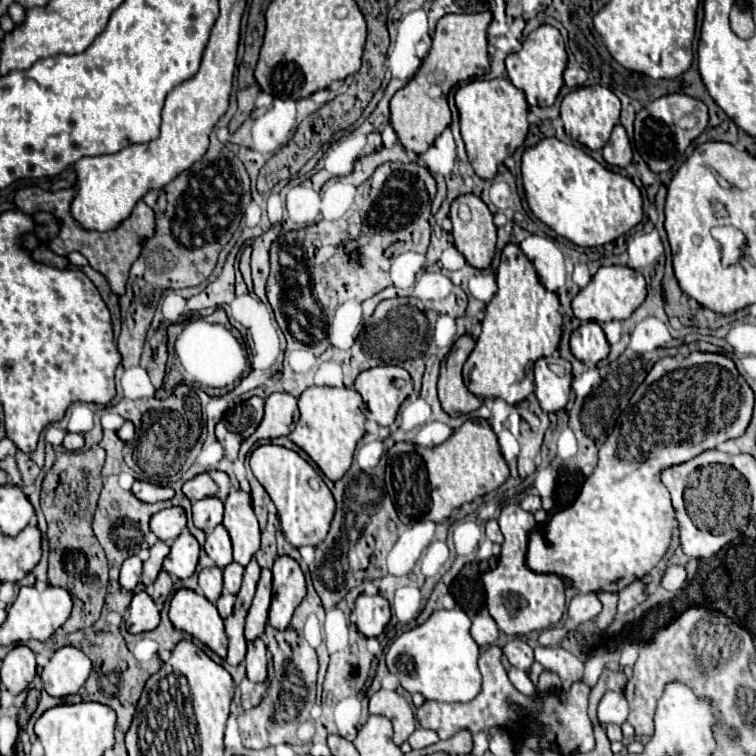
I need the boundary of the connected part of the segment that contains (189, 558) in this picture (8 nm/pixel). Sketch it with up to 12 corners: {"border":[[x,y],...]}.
{"border":[[188,529],[172,543],[164,571],[180,579],[198,565],[200,543]]}

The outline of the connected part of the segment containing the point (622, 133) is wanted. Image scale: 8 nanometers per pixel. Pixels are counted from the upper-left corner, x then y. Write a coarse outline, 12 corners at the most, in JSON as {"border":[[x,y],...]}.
{"border":[[616,125],[602,149],[608,165],[632,163],[632,147],[622,125]]}

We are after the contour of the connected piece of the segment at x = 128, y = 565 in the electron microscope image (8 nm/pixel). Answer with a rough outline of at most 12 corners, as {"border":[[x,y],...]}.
{"border":[[138,555],[120,569],[120,585],[132,591],[142,575]]}

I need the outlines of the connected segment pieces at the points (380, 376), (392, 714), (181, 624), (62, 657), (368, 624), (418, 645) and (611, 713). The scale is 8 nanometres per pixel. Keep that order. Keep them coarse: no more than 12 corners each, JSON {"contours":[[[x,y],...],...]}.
{"contours":[[[396,365],[358,375],[356,391],[368,419],[392,425],[412,393],[412,379]],[[380,689],[370,713],[392,721],[396,745],[416,729],[412,707],[396,691]],[[178,589],[170,621],[226,657],[224,621],[214,603]],[[60,647],[42,671],[48,695],[78,693],[92,671],[76,647]],[[358,595],[356,627],[378,637],[390,621],[386,597]],[[456,603],[404,631],[386,665],[432,701],[480,691],[478,645]],[[606,691],[598,705],[602,725],[622,725],[628,717],[624,693]]]}

